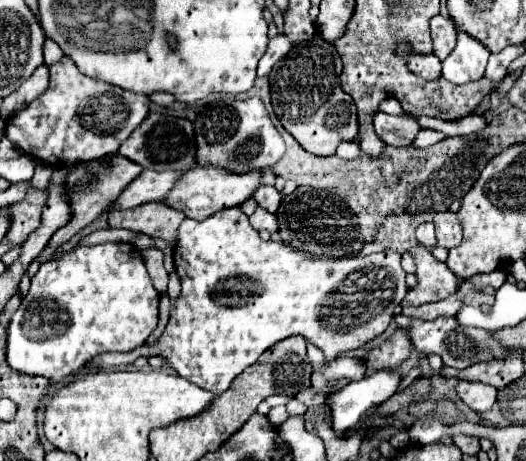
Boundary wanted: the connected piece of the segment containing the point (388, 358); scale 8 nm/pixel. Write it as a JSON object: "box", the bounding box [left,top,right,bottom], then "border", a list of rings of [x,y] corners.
{"box":[367,328,411,374],"border":[[[397,328],[391,338],[387,338],[379,348],[373,348],[367,358],[367,374],[379,372],[379,370],[397,370],[403,360],[407,360],[411,354],[411,338],[407,328]]]}

